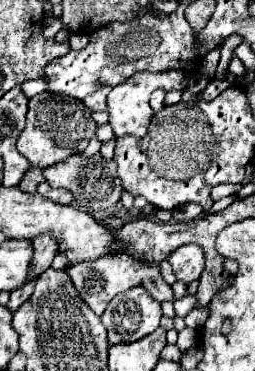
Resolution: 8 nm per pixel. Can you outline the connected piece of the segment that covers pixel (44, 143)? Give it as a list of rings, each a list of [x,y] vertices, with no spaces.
[[[45,91],[41,95],[35,95],[29,99],[29,113],[27,113],[27,125],[17,141],[19,153],[31,161],[33,167],[51,167],[69,155],[81,153],[89,139],[95,135],[97,123],[91,117],[91,109],[83,105],[79,99],[67,99],[67,95]]]

